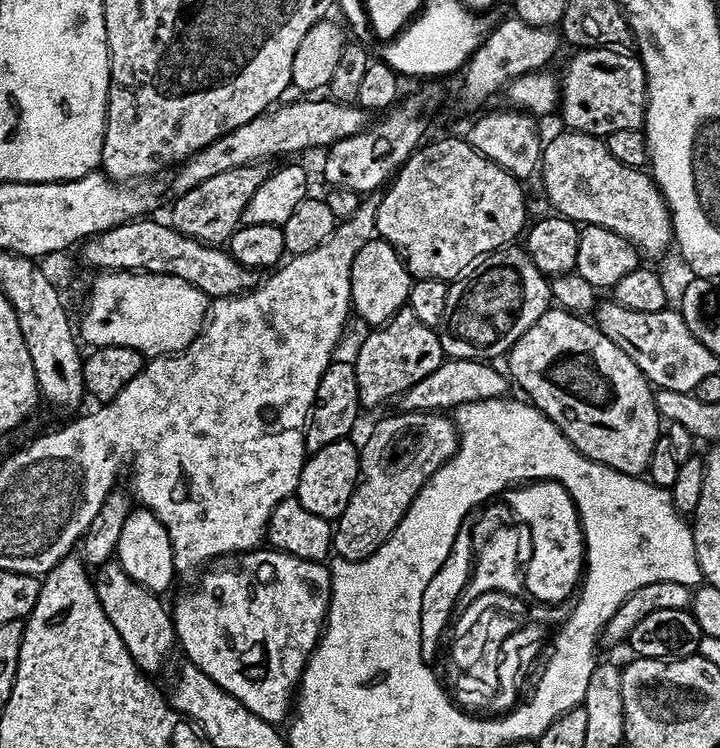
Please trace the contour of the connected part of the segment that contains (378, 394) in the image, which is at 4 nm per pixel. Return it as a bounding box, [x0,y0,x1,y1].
[354,308,445,409]

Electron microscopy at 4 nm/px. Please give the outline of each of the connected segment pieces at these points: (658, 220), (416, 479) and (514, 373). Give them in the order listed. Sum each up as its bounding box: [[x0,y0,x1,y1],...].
[[538,130,674,257],[332,411,456,560],[507,306,662,477]]

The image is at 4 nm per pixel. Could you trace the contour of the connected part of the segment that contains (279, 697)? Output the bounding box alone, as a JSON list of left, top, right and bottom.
[172,551,332,726]

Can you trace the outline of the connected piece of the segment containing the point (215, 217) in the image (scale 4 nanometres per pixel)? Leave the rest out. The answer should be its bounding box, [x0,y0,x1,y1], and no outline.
[166,162,273,245]

